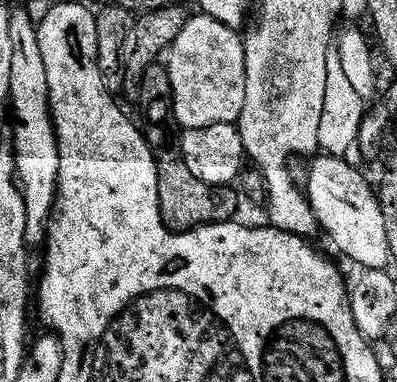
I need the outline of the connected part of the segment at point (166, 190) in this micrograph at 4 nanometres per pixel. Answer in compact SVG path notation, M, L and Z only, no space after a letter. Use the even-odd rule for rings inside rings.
M161 61L148 64L138 81L136 97L147 118L148 126L144 128L146 142L156 164L158 181L158 216L161 225L175 232L194 232L207 224L226 224L235 217L238 210L240 194L229 185L209 186L204 180L188 172L182 155L180 127L173 116L171 108L171 81Z

